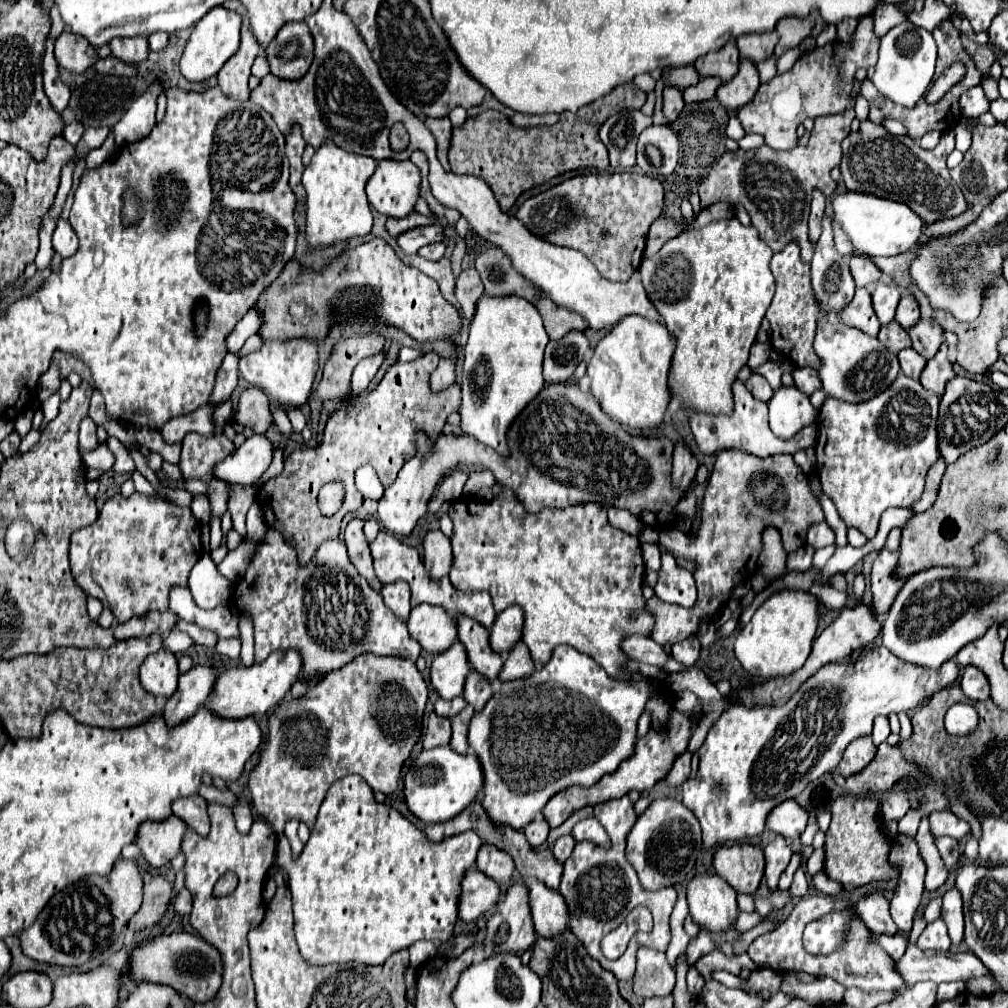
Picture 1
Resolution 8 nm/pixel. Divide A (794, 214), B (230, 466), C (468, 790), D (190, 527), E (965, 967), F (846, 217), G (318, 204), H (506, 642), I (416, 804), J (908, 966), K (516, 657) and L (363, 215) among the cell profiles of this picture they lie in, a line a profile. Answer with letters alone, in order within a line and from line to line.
A
B
C I
D
E J
F
G L
H
K

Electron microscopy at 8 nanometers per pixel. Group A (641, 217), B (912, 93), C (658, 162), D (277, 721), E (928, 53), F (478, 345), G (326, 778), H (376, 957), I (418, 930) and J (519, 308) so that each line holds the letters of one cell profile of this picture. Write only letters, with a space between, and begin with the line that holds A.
A
B E
C
D G
F J
H I

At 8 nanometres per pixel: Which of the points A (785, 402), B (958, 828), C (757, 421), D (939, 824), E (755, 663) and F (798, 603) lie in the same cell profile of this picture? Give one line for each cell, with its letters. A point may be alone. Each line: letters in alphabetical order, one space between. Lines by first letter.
A
B D
C
E F

